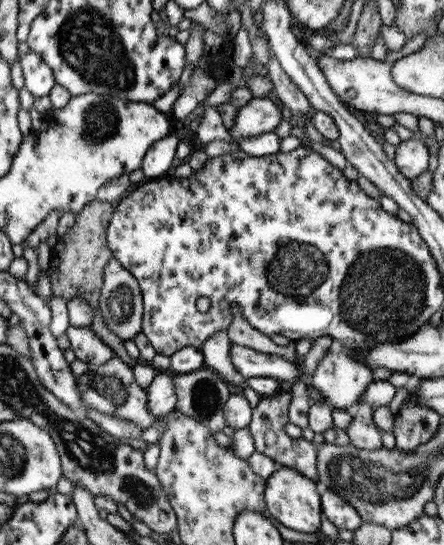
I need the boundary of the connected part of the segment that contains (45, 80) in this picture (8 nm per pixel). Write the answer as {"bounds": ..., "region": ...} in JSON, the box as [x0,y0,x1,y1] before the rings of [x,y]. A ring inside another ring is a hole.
{"bounds":[18,51,56,98],"region":[[[28,51],[28,54],[18,60],[24,89],[34,98],[48,96],[56,84],[51,69],[32,51]]]}

